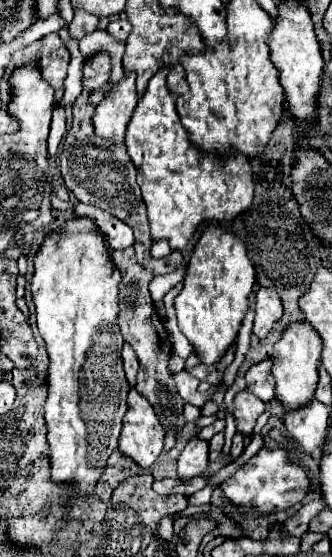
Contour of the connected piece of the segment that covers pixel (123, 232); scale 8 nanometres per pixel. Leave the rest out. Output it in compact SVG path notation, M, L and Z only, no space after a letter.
M76 204L74 210L76 216L90 216L96 220L96 224L100 224L100 230L106 238L106 244L112 250L124 250L134 246L134 236L132 236L132 228L124 222L120 222L118 218L114 218L112 214L96 208L96 206L84 206L84 204Z

